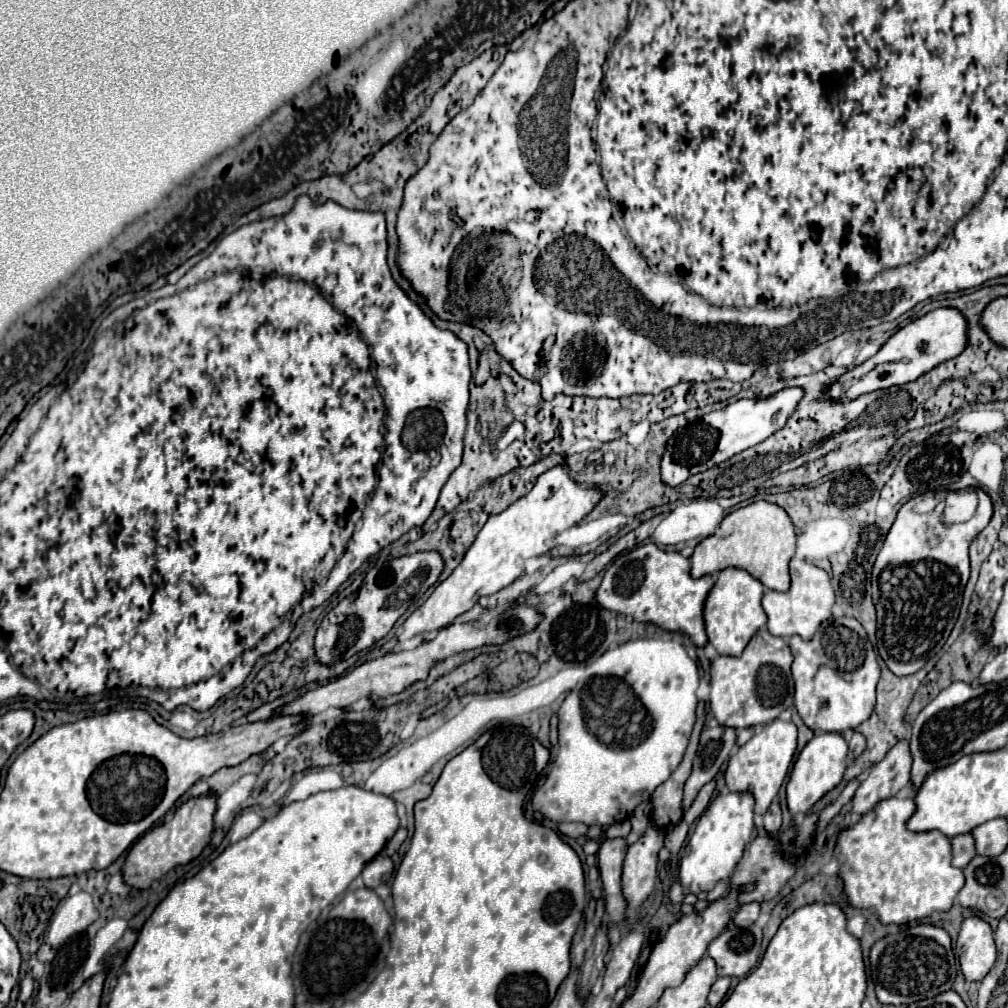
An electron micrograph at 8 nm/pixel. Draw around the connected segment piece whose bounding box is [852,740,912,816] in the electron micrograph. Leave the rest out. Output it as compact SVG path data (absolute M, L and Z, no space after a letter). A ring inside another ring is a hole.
M900 740L900 744L896 744L884 756L882 762L870 768L864 782L854 794L852 812L864 816L880 800L896 796L902 788L910 784L910 768L912 768L912 756L908 748L908 740Z

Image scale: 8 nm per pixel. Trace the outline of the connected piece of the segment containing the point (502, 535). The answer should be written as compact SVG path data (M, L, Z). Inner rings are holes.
M556 466L538 476L532 492L528 492L502 514L492 516L484 524L454 572L446 580L442 580L434 588L430 598L406 618L406 622L402 624L402 632L398 634L398 642L452 624L452 620L470 610L478 602L478 598L494 594L512 584L518 576L524 574L524 562L528 558L542 556L552 550L556 546L558 534L578 524L598 504L600 498L602 492L598 488L576 484L568 476L566 466Z

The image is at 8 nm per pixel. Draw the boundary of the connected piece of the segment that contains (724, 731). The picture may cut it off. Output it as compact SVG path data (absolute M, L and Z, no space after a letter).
M724 726L704 728L700 746L698 746L698 754L694 758L692 774L684 786L684 800L682 800L684 812L690 808L690 804L698 796L700 788L718 774L718 770L722 768L724 760L730 754L734 742L736 742L736 734L732 728L724 728Z

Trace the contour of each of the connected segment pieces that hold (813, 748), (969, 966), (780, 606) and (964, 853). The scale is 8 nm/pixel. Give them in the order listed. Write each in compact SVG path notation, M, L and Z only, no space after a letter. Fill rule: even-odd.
M824 732L814 736L806 748L800 752L798 760L794 762L788 786L786 786L786 800L788 800L788 810L790 814L806 814L812 810L812 806L822 800L832 788L836 788L842 782L844 770L846 770L846 752L848 744L840 734L834 732Z
M978 916L966 918L956 940L956 952L966 982L980 982L996 960L994 934L988 922Z
M798 558L790 562L790 578L792 578L792 586L788 592L768 590L762 598L762 606L768 616L768 632L780 638L800 636L802 640L810 640L814 632L822 626L822 622L832 616L834 588L830 576L822 568Z
M960 834L952 838L952 854L954 860L952 864L956 868L966 868L970 860L976 856L976 846L974 846L974 836L972 834Z

